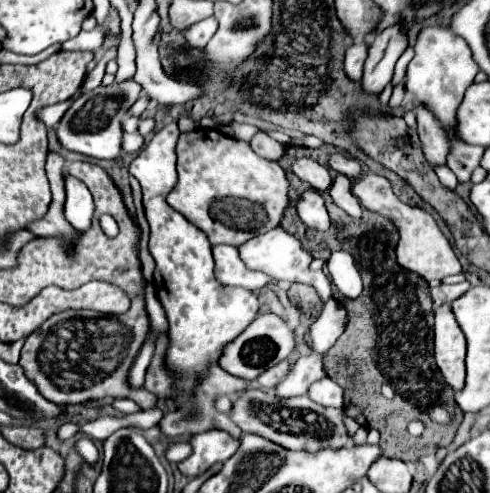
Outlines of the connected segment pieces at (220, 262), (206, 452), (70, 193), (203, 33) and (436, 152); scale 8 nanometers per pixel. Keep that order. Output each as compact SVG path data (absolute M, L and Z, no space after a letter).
M232 245L212 247L214 255L214 273L222 285L244 287L244 289L262 289L272 279L260 271L250 271L238 257L238 249Z
M212 429L212 431L192 435L190 445L192 445L192 455L178 463L178 471L186 477L198 477L214 463L218 461L222 463L228 457L232 457L240 443L232 439L226 431Z
M64 173L64 179L66 191L64 215L74 229L78 231L88 229L88 225L92 225L92 215L94 215L93 197L80 179L68 173Z
M208 17L208 19L204 19L204 21L198 21L198 23L194 23L194 25L184 33L186 43L188 43L192 49L202 51L202 49L208 45L208 41L212 39L212 35L216 33L216 29L218 29L218 23L216 23L214 17Z
M416 107L416 117L418 117L418 137L422 143L426 161L434 167L444 165L448 149L450 149L444 129L440 127L436 117L426 107Z

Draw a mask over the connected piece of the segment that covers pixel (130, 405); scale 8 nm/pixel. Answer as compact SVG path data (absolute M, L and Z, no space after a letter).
M116 399L116 401L112 403L112 407L114 407L116 411L120 411L120 413L124 413L124 415L134 413L134 411L140 411L140 407L138 407L134 401L128 401L128 399Z

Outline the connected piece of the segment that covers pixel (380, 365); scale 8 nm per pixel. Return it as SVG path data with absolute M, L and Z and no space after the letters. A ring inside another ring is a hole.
M326 191L322 193L322 197L326 199L326 207L332 219L334 229L330 233L334 233L334 239L342 239L342 249L350 251L360 267L362 273L362 281L364 281L364 295L344 303L346 311L348 311L348 325L346 331L340 335L340 339L334 343L334 347L324 355L324 369L328 373L330 379L334 379L342 389L344 389L344 411L356 419L362 427L376 427L380 431L380 445L384 449L386 457L394 457L394 459L402 459L402 461L412 461L418 459L426 453L434 453L440 447L446 447L448 443L452 443L454 433L458 431L458 425L462 423L462 411L458 409L458 405L454 403L454 391L452 387L442 379L442 373L434 361L434 333L432 333L432 325L434 325L434 309L432 309L432 299L430 299L430 289L428 283L416 275L410 273L402 267L398 267L396 263L396 255L394 255L394 247L398 243L398 229L394 227L392 221L374 215L374 213L364 213L358 221L354 221L352 217L348 217L342 209L338 209L334 205L334 201L330 199L330 195L326 195ZM344 223L344 229L338 231L336 225ZM350 237L352 241L346 243L344 239ZM390 383L392 387L396 387L396 397L394 401L382 399L382 385ZM434 407L444 407L452 421L446 425L434 423L428 413ZM412 419L420 419L426 425L426 431L422 437L414 439L406 433L406 425Z

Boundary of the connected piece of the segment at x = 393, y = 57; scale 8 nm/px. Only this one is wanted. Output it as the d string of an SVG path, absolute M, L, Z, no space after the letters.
M390 27L380 31L380 35L372 41L368 49L368 59L364 65L364 77L360 85L370 95L380 95L384 87L390 83L394 65L398 57L408 47L408 37L400 27Z

